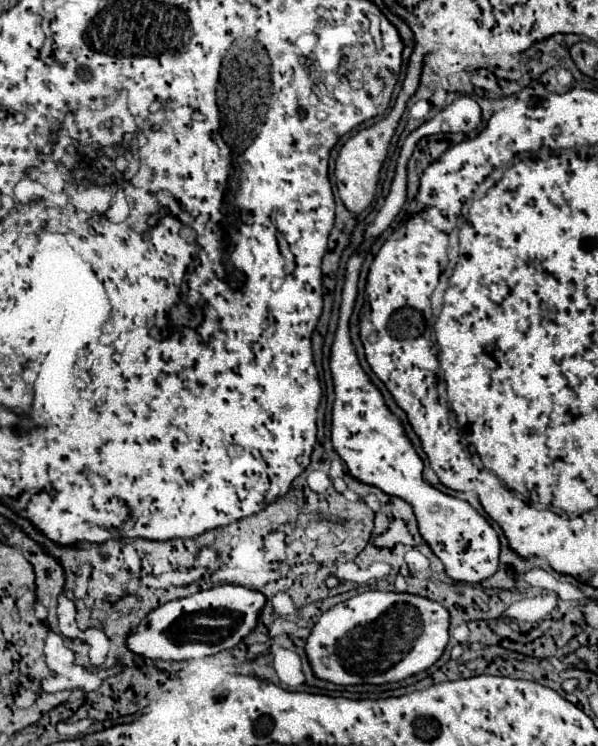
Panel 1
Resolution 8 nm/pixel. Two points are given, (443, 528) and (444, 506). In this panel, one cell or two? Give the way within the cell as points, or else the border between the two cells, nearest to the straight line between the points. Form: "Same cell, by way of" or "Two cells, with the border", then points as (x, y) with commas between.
Same cell, by way of (441, 517)

